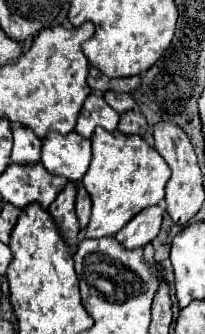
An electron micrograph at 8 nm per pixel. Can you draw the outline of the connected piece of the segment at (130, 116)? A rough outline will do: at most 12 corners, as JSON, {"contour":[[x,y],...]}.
{"contour":[[139,111],[121,115],[117,129],[145,135],[149,125]]}

